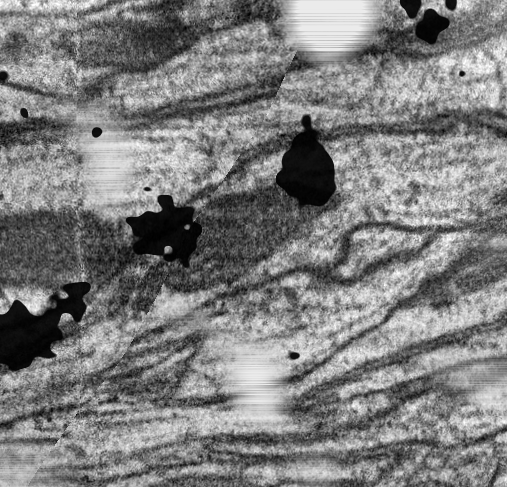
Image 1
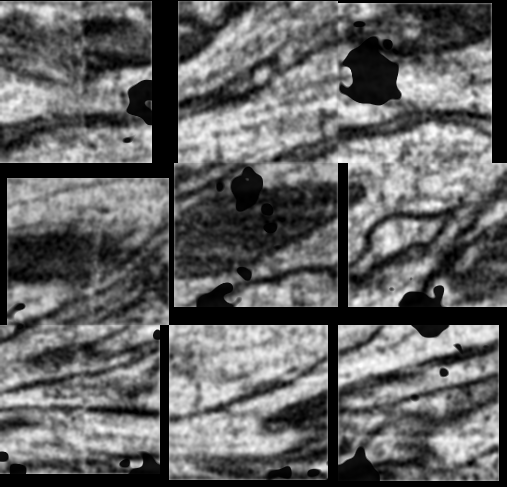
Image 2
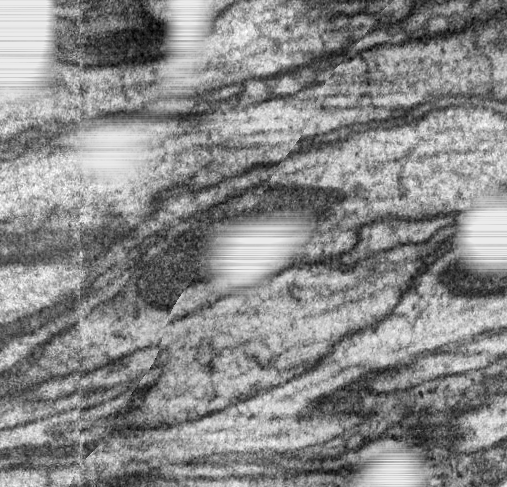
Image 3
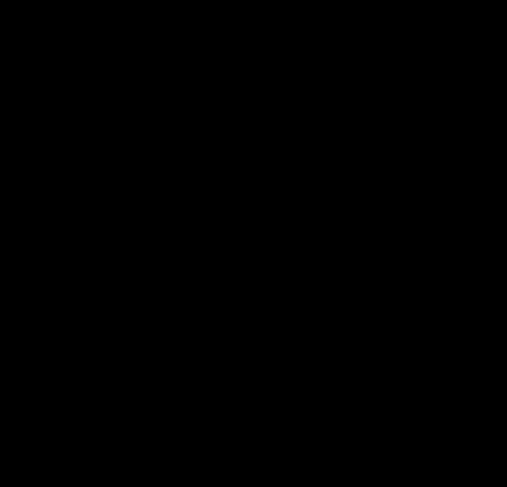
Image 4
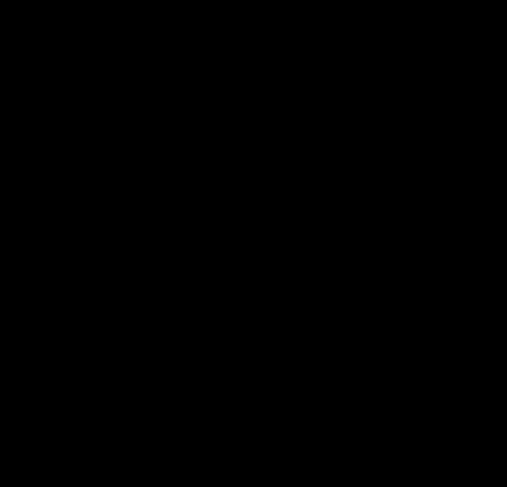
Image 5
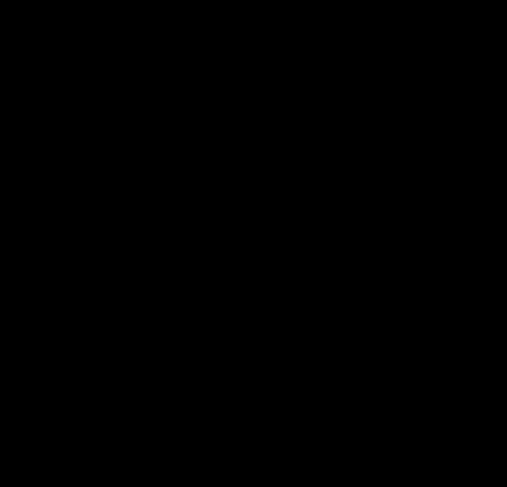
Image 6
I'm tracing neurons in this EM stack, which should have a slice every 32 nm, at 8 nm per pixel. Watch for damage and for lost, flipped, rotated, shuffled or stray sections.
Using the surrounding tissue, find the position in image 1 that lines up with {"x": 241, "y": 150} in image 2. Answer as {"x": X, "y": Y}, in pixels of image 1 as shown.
{"x": 230, "y": 154}

